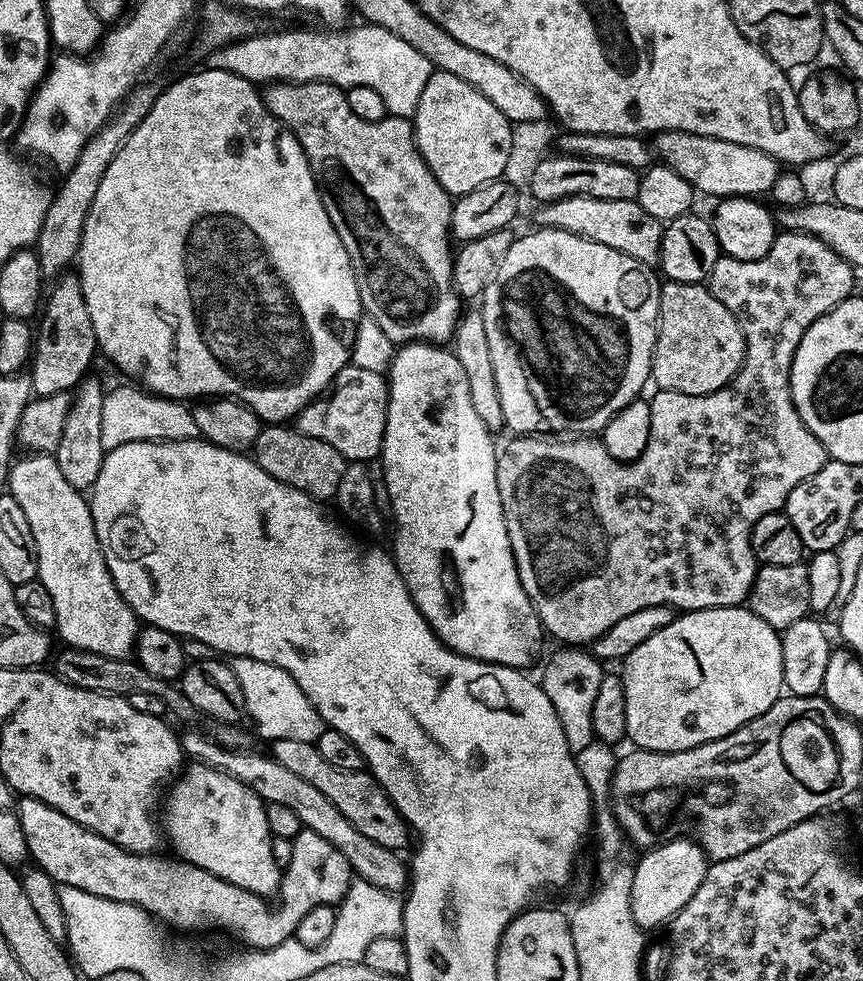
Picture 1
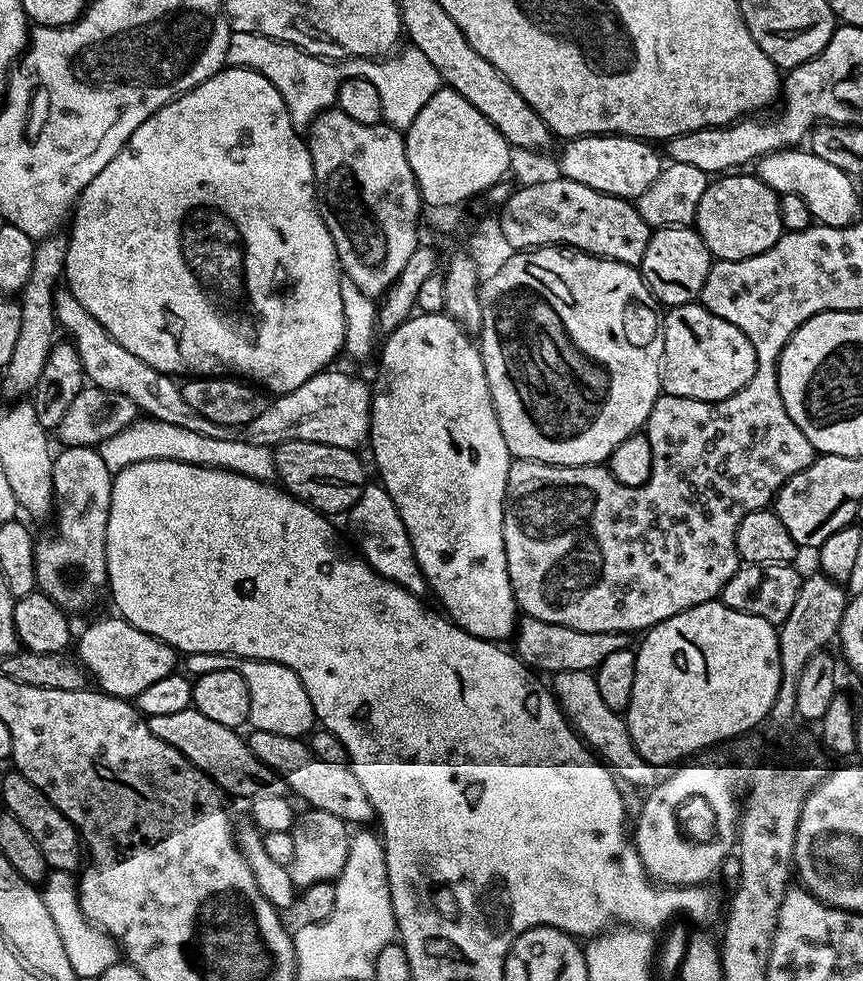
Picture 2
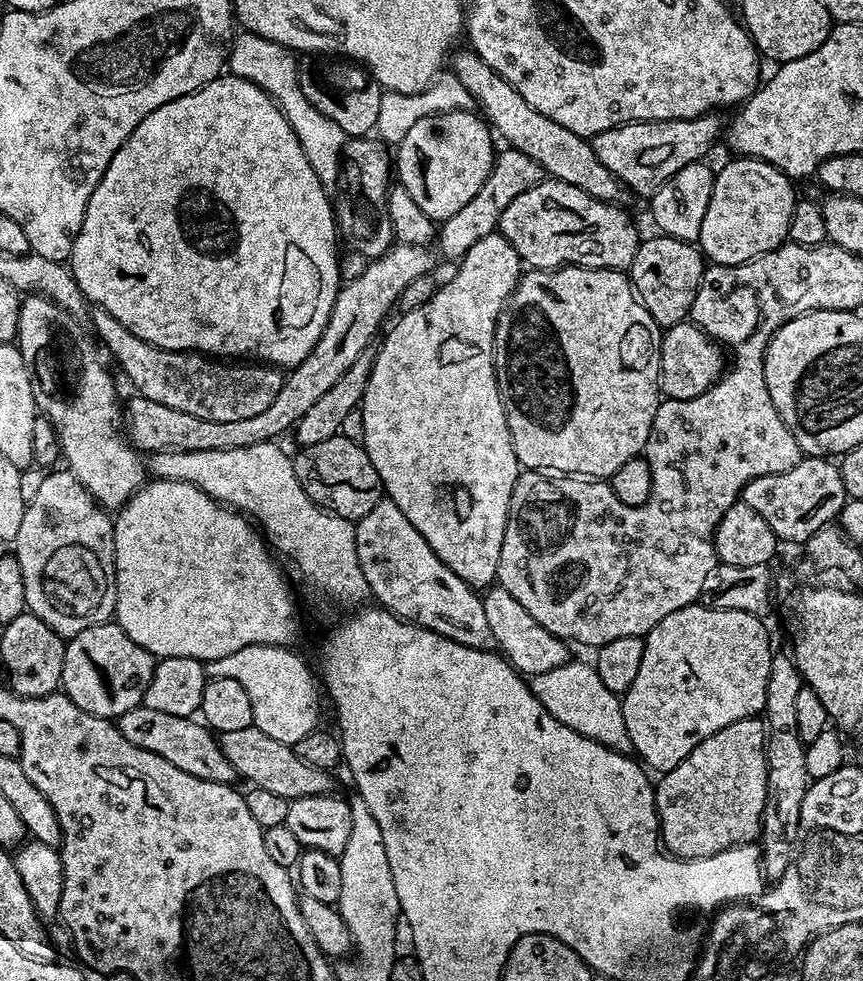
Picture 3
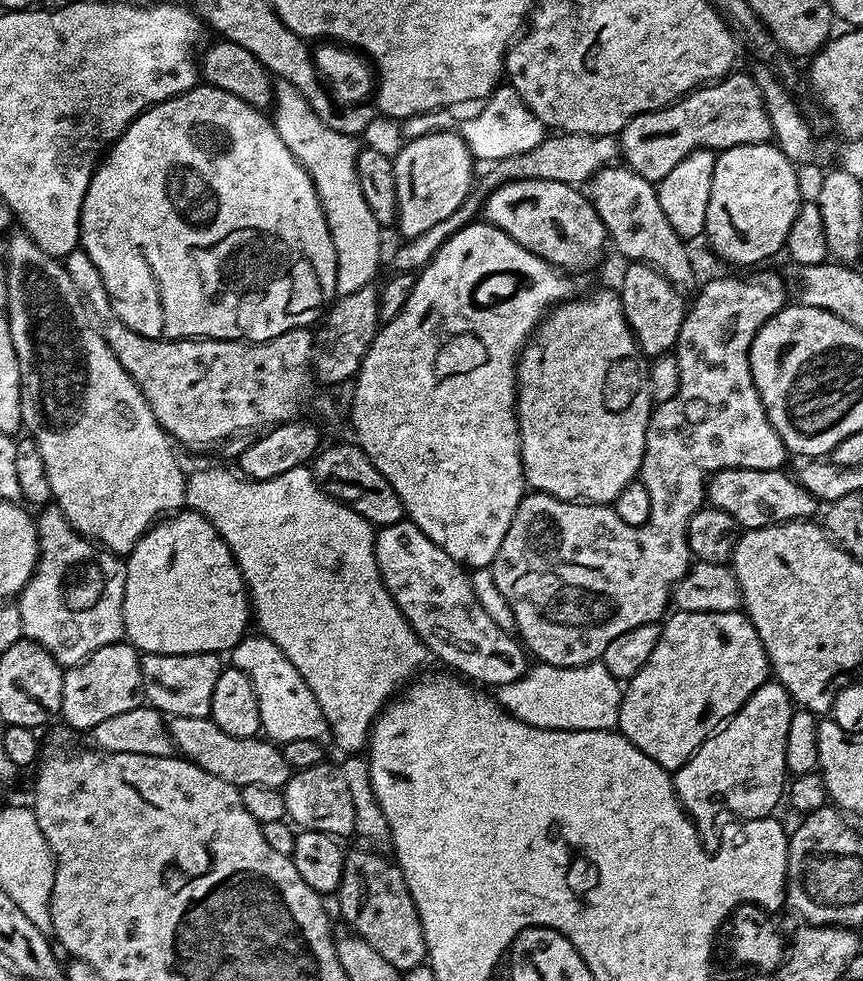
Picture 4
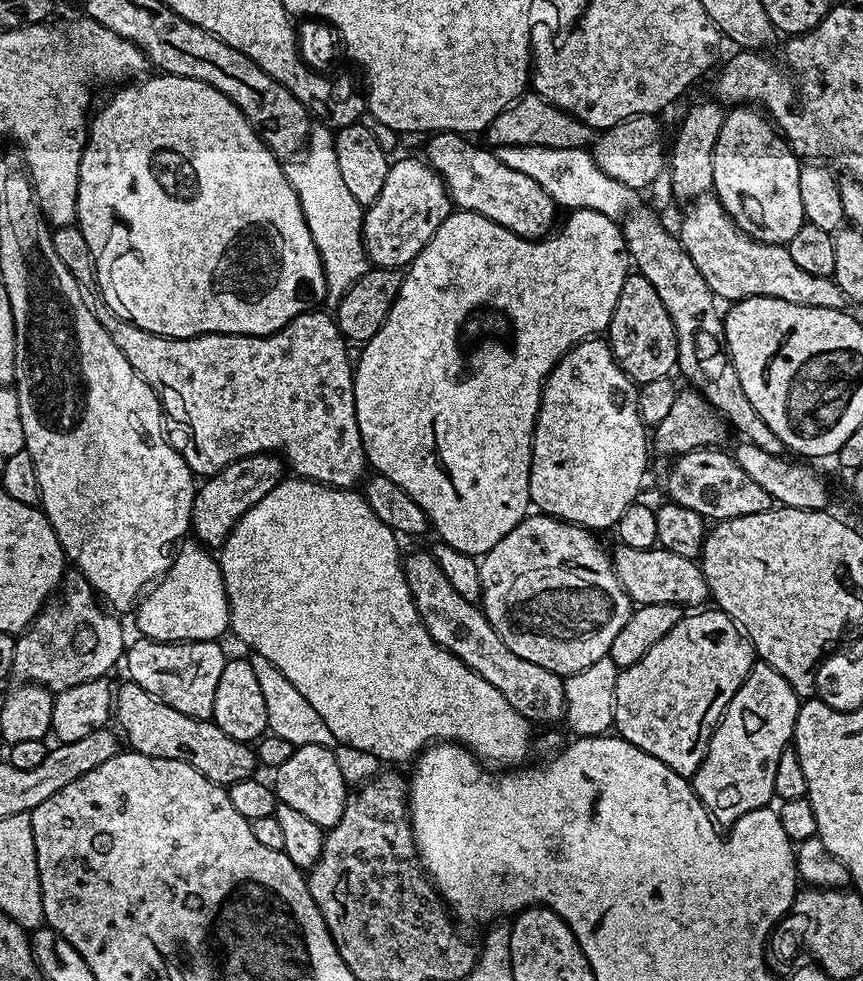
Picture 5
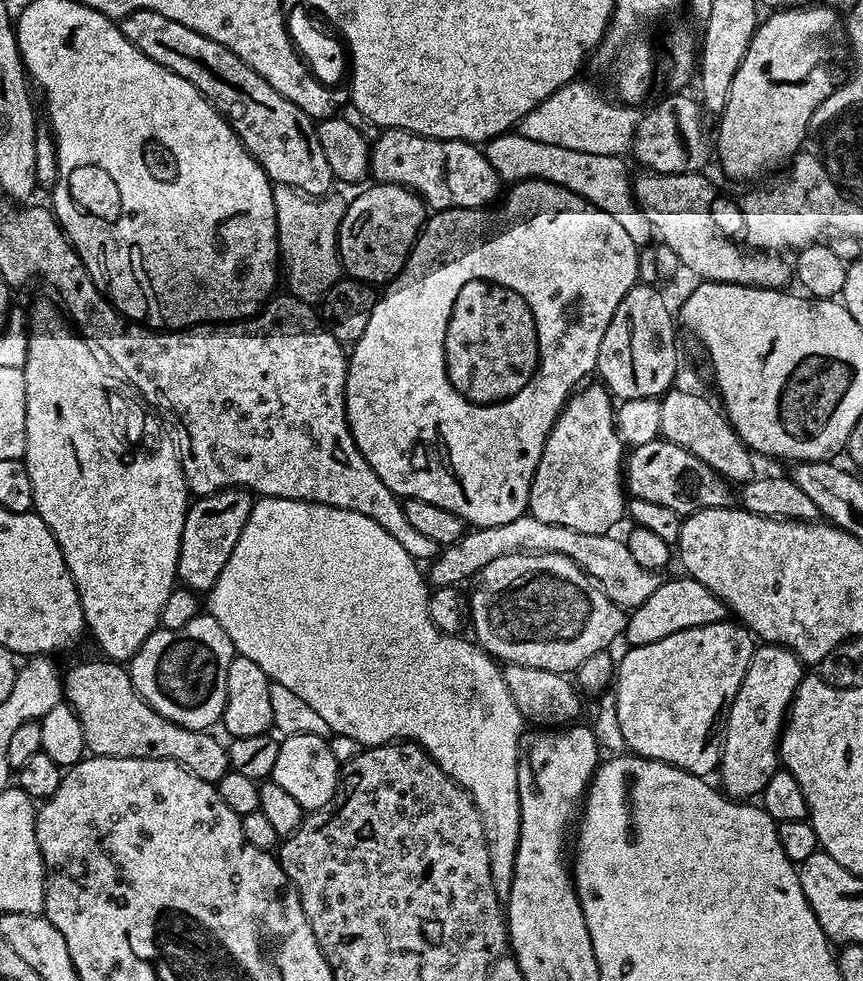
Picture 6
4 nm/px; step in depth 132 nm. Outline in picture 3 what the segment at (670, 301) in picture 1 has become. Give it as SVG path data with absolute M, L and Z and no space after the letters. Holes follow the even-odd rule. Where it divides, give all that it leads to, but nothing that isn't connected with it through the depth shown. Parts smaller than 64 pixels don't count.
M698 325L670 326L660 337L660 391L669 400L689 400L711 388L726 371L726 352Z

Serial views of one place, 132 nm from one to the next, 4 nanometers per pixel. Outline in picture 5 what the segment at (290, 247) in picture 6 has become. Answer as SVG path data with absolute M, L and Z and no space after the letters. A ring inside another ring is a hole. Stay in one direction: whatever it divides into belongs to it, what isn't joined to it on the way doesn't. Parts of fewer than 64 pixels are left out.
M313 127L308 133L308 143L299 158L287 165L288 181L298 194L298 202L302 206L302 214L306 218L306 226L310 230L310 238L314 238L314 246L320 255L322 270L326 274L326 304L334 310L338 302L369 270L368 255L364 249L362 226L364 225L364 208L346 190L346 186L338 183L335 171L324 169L326 160L325 129Z

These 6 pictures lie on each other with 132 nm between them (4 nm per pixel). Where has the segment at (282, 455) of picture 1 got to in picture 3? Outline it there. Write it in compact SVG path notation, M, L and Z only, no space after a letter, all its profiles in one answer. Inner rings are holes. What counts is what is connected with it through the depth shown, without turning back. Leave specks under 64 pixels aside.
M337 434L326 438L326 442L314 442L314 446L300 448L298 454L292 456L292 465L302 490L306 490L319 508L355 522L378 506L385 495L384 483L378 478L378 470L374 470L374 462L370 462L363 443L356 441L355 444L344 435Z

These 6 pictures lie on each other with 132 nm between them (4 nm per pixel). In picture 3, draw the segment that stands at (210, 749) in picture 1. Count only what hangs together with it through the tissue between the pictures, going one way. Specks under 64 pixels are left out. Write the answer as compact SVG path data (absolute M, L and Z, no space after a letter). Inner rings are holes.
M141 706L126 710L126 714L118 717L118 727L126 742L134 742L134 746L150 750L150 754L158 754L158 758L166 758L166 762L178 766L178 770L186 770L186 774L194 774L194 778L219 784L237 783L237 772L230 764L230 758L222 754L219 739L199 719L165 714L163 710L150 710Z

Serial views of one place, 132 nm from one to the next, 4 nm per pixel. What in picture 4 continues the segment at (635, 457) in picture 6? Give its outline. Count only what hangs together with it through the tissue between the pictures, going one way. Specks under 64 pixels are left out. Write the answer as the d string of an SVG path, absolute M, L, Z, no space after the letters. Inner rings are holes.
M723 468L721 472L711 473L706 485L706 500L709 505L726 510L730 518L736 520L741 529L765 528L771 524L785 524L787 520L807 520L815 517L818 501L810 490L796 481L795 475L775 468L774 470L750 470L749 468Z

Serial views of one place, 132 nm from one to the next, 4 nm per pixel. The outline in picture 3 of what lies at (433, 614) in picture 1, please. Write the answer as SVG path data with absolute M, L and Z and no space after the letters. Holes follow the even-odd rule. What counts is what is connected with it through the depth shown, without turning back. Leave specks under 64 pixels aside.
M493 234L482 238L482 242L474 242L474 246L470 246L470 250L459 261L458 267L460 269L445 284L443 281L437 287L430 302L409 312L404 312L401 320L392 329L390 329L391 327L387 329L388 337L384 341L382 341L383 339L379 341L370 382L366 386L366 394L358 409L358 420L360 416L360 424L364 427L362 443L364 449L368 451L370 462L374 462L374 470L378 470L378 478L384 483L387 499L393 500L398 506L398 510L402 510L402 514L406 514L406 518L410 518L410 526L414 526L414 530L418 530L418 534L422 534L422 538L426 538L426 542L430 542L430 550L434 550L434 554L438 554L438 558L442 558L442 562L446 562L446 566L450 566L450 570L454 570L454 574L458 574L458 578L466 581L471 588L484 590L496 580L498 558L502 550L502 538L510 510L510 498L516 485L516 479L520 477L522 471L514 454L510 426L506 422L506 410L500 397L500 388L496 384L494 363L496 320L511 298L516 283L520 281L522 261L508 240L499 234Z

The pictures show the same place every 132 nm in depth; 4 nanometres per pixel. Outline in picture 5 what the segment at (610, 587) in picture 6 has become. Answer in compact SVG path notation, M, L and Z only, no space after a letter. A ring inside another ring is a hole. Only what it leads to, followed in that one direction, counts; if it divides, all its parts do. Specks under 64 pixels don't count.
M620 544L616 546L616 549L611 549L610 555L612 557L612 568L616 572L616 577L621 586L626 590L626 594L631 598L633 605L639 606L641 604L679 604L681 606L687 606L687 604L696 604L692 606L700 606L703 600L707 601L709 599L708 595L708 583L704 577L704 572L700 568L699 563L696 560L691 560L690 558L682 558L682 554L670 554L670 550L661 548L659 546L654 548L631 548L625 544Z

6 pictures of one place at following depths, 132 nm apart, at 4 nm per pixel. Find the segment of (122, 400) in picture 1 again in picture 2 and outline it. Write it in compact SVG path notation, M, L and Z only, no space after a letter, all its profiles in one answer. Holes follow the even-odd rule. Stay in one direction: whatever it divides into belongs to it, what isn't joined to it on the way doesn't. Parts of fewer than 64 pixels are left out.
M138 418L130 426L126 426L126 430L118 430L118 434L99 444L98 451L102 462L106 462L106 466L114 474L134 462L147 460L177 460L207 468L226 468L229 472L265 482L271 481L276 474L271 448L250 442L208 438L206 434L198 434L195 430L186 430L183 426L174 426L171 422L151 418Z

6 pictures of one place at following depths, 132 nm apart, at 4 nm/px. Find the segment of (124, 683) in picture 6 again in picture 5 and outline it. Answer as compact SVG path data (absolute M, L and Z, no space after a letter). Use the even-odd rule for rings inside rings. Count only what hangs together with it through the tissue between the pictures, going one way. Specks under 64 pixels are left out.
M131 678L125 679L125 684L115 689L114 724L123 743L125 740L128 743L125 745L131 751L154 758L181 760L194 766L198 774L210 778L210 782L215 784L227 786L242 782L249 779L255 773L252 771L258 768L255 751L249 745L230 738L230 734L225 734L223 730L218 730L211 719L199 720L187 716L182 714L182 710L174 710L174 706L166 706L166 702L155 700Z

